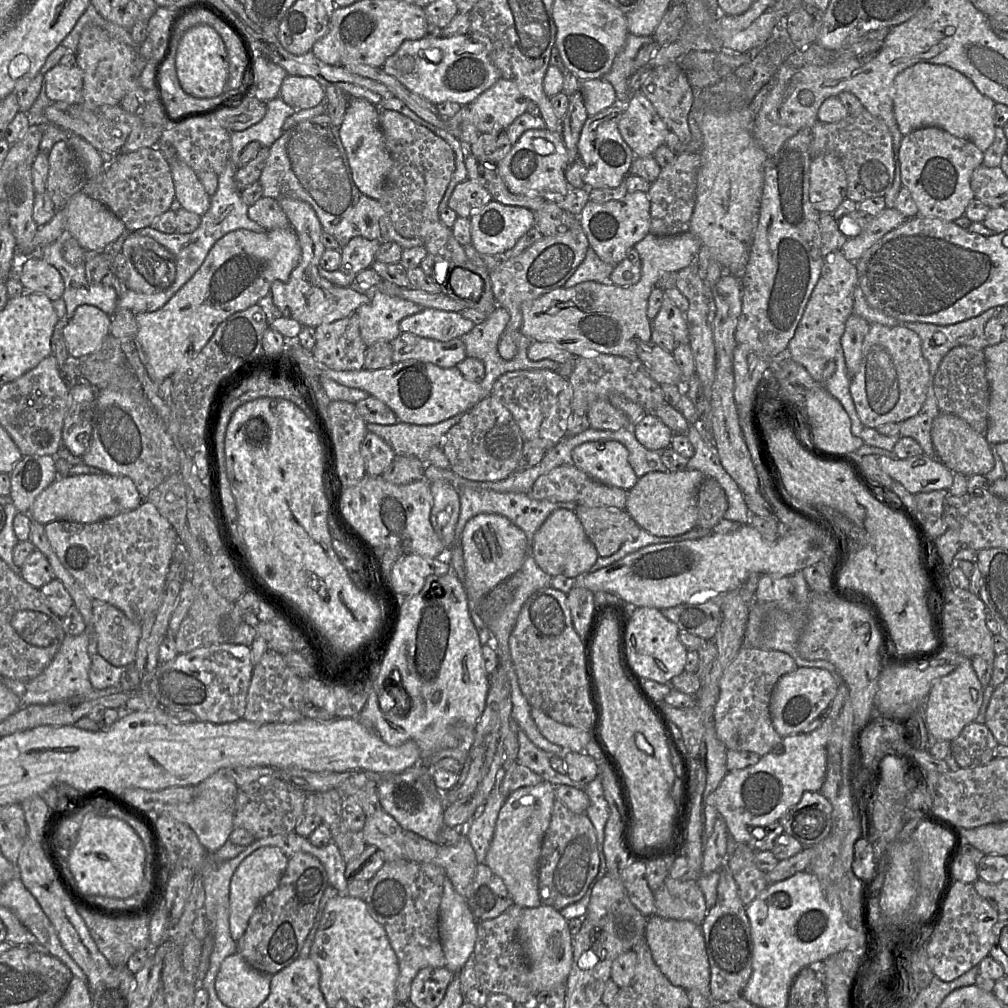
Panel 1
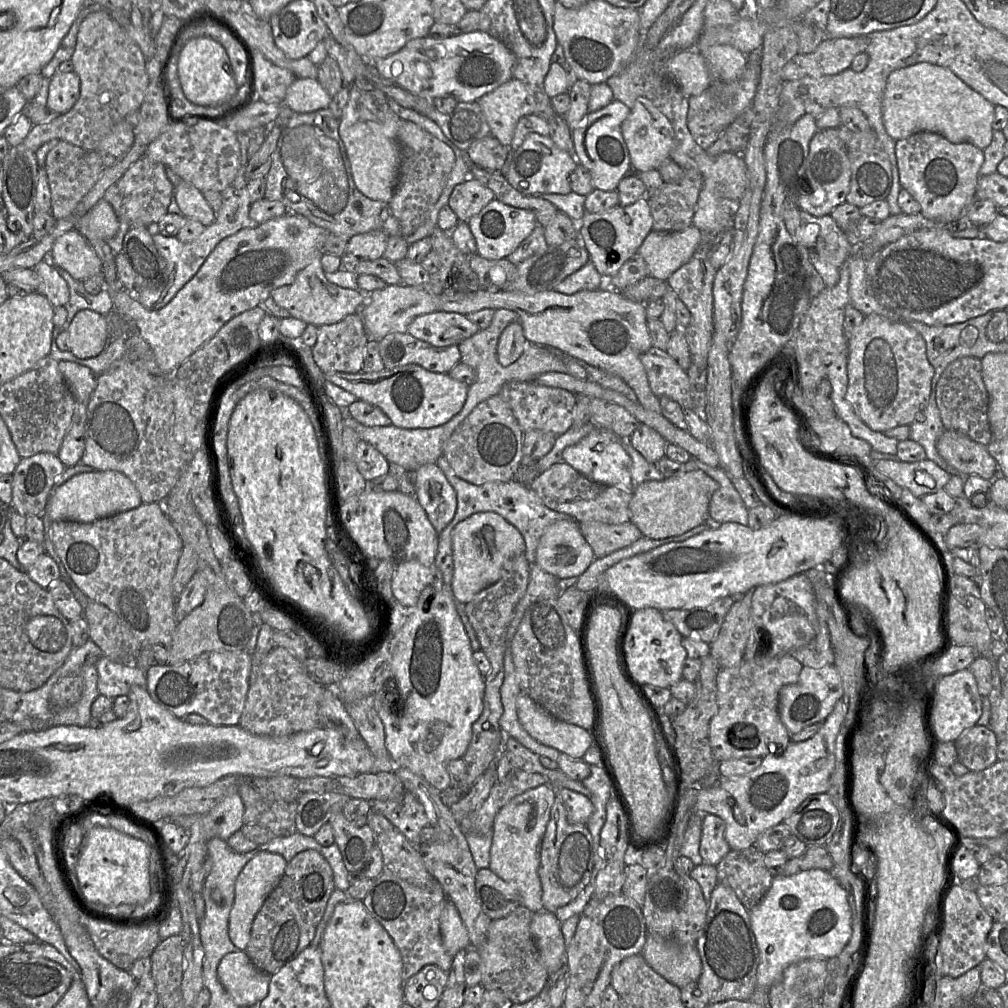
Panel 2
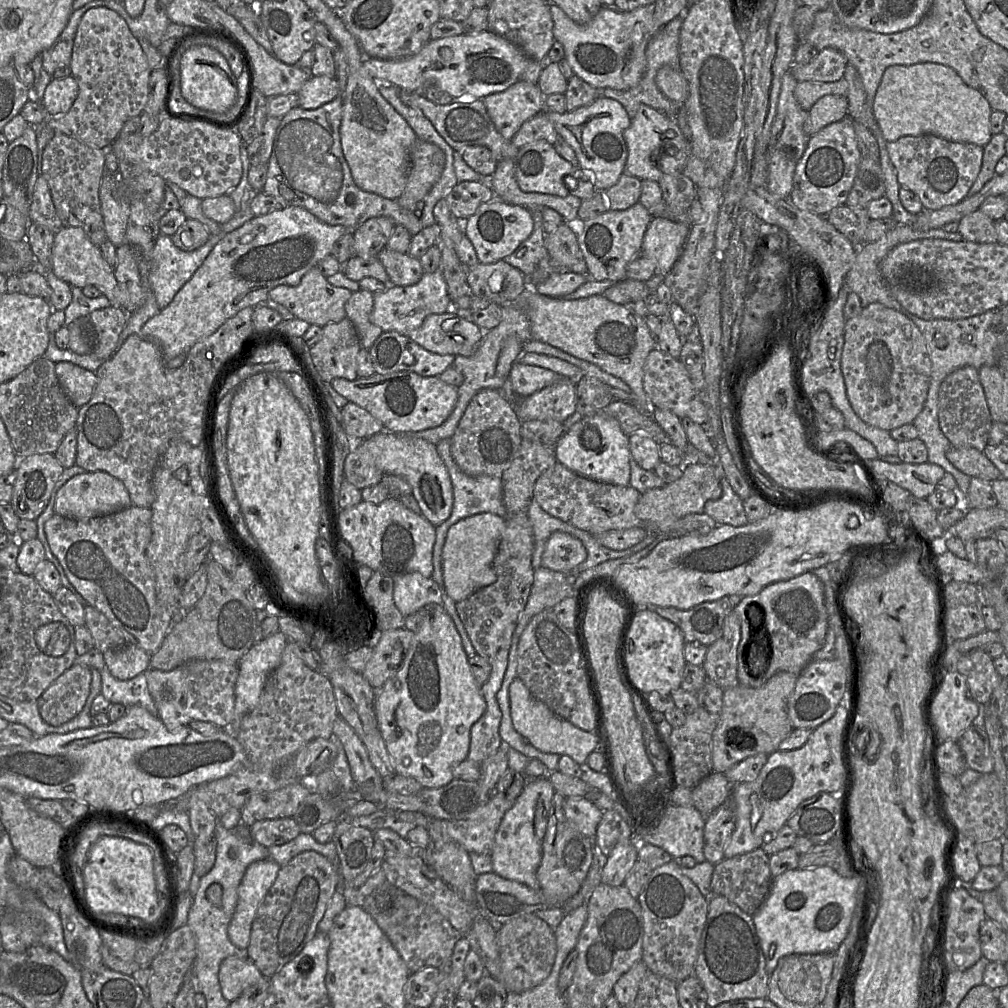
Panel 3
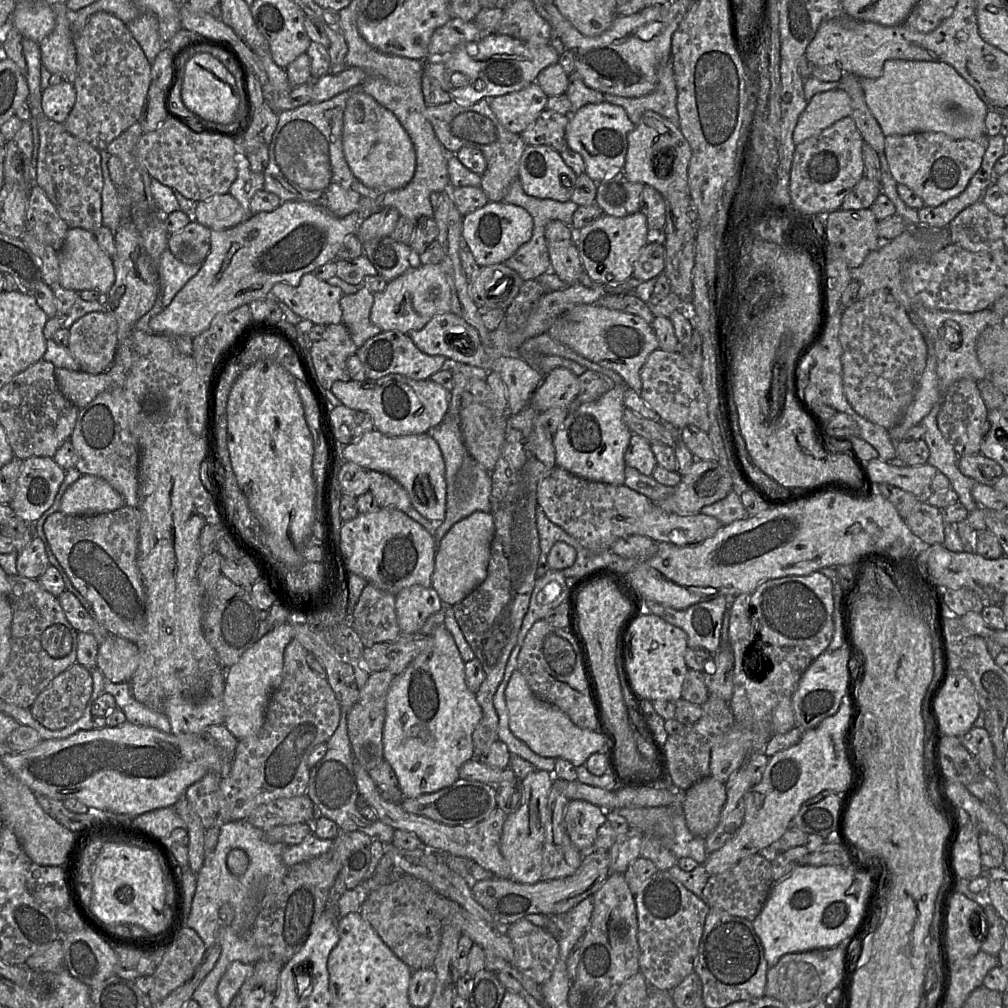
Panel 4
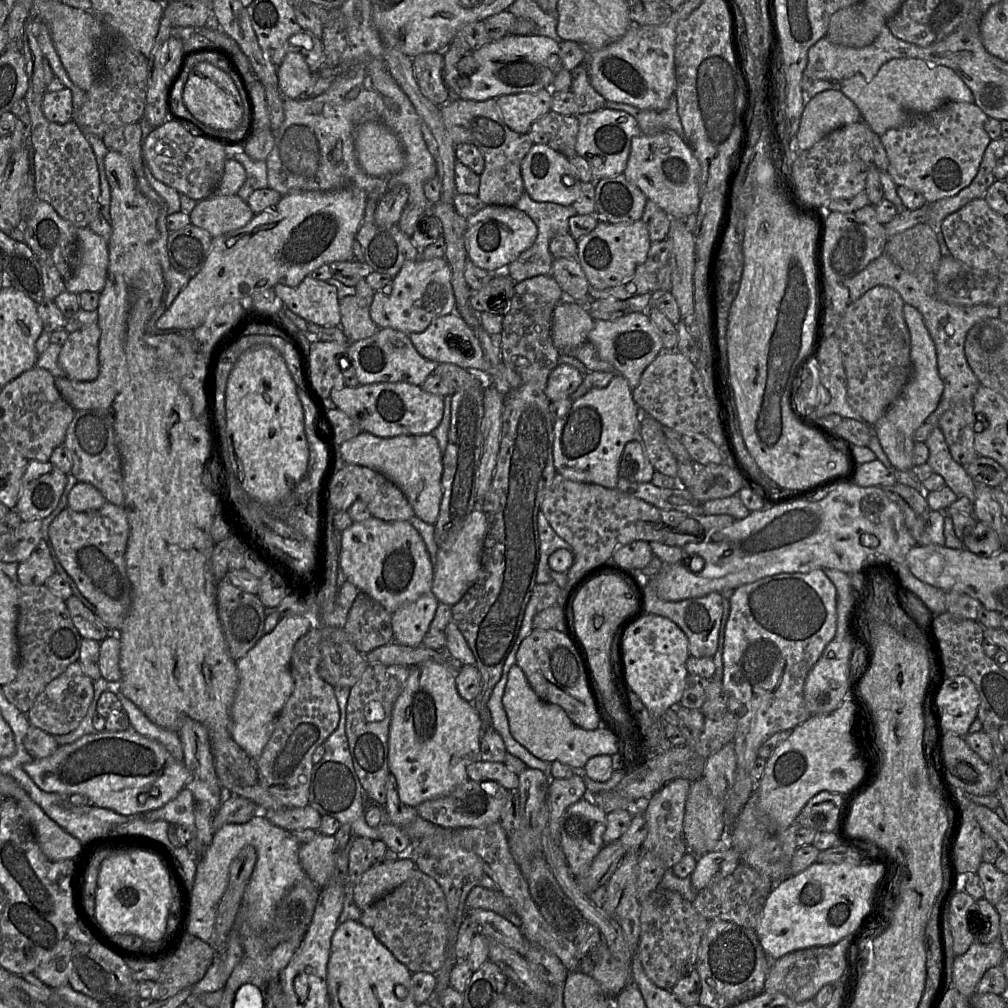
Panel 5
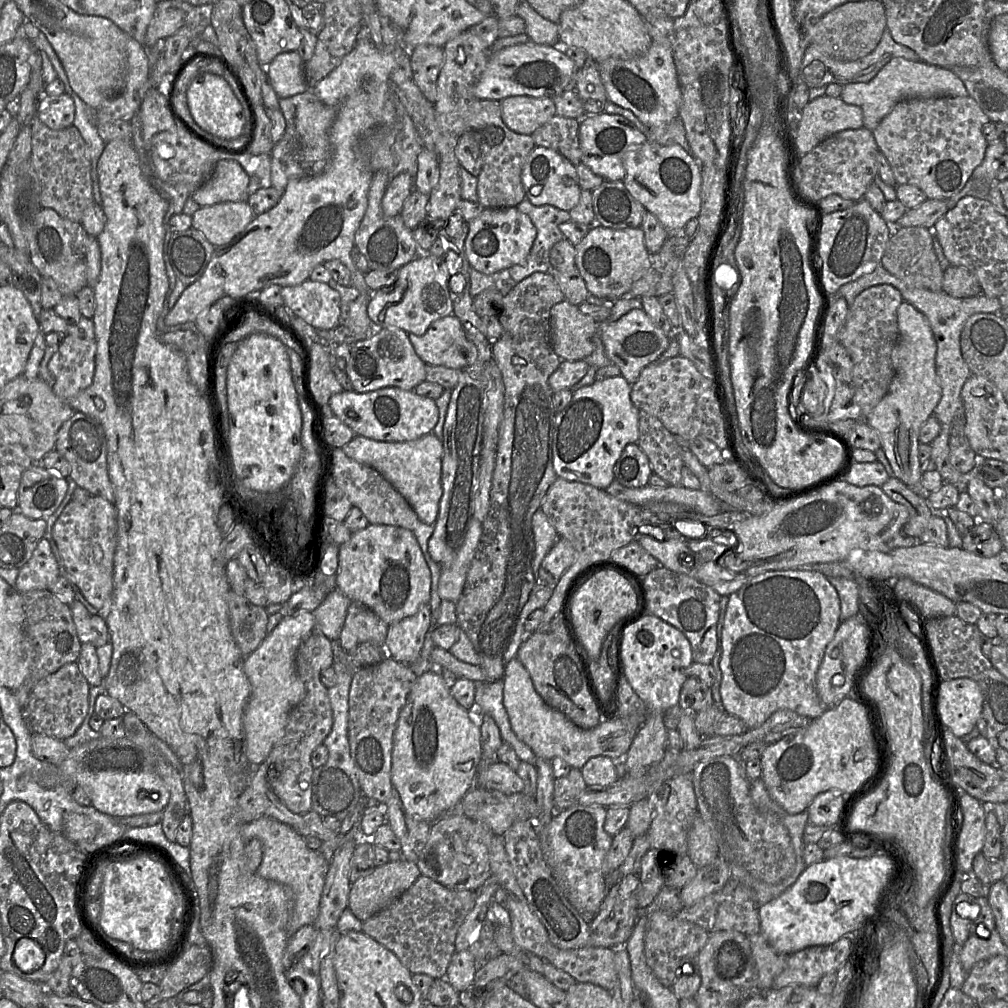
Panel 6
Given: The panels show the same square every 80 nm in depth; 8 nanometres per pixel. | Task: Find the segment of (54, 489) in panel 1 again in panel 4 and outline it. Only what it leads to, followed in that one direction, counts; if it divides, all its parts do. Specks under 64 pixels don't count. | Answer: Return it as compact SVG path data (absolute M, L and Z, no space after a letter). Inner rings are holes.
M83 474L64 492L59 511L68 515L94 516L123 506L124 499L106 480Z

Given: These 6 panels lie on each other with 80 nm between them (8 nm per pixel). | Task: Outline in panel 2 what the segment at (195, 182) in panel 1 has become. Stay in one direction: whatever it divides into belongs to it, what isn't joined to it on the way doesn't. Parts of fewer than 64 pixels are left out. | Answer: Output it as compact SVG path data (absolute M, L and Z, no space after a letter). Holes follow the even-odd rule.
M181 180L174 189L174 198L184 217L195 219L205 227L215 220L215 213L204 198L203 192L193 184Z

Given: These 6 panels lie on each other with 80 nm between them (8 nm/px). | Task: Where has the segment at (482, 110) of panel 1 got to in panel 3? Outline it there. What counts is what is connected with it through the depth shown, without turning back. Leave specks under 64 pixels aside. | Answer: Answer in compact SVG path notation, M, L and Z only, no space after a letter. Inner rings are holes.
M524 80L482 100L496 129L510 141L525 121L545 108L545 96L538 84Z

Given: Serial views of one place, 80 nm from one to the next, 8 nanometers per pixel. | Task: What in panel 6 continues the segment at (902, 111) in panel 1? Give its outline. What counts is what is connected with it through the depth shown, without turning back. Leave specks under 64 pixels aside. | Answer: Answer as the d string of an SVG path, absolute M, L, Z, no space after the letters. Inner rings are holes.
M901 57L891 59L869 82L850 83L842 86L840 98L856 105L863 113L864 127L874 131L895 105L907 98L933 98L939 96L968 96L962 80L950 69L927 64L921 60L910 61Z

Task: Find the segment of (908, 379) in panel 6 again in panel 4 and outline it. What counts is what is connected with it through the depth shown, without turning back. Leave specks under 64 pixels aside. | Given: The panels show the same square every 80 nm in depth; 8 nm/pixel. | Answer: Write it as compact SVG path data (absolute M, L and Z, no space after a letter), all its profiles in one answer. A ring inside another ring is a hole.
M909 312L908 316L914 326L923 335L927 348L927 362L920 379L915 397L908 407L902 420L888 429L891 440L897 444L903 441L906 432L921 423L925 416L932 410L939 399L939 380L937 375L937 357L930 334L921 317L915 312Z

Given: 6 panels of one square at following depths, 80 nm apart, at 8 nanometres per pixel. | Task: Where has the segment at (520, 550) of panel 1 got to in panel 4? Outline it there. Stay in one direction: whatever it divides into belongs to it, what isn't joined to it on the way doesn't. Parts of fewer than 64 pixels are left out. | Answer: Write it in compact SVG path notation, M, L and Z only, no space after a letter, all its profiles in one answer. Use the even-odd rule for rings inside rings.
M476 511L455 523L439 542L435 552L431 587L444 604L457 604L486 579L494 532L493 516L490 513Z

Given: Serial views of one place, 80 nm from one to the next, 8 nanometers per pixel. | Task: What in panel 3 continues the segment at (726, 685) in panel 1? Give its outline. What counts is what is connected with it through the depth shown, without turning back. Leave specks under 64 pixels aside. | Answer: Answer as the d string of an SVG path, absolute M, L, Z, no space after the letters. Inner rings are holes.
M779 672L757 688L736 685L724 690L722 711L712 735L713 771L725 773L729 768L755 754L771 754L794 729L788 714L788 699L794 691L799 674Z

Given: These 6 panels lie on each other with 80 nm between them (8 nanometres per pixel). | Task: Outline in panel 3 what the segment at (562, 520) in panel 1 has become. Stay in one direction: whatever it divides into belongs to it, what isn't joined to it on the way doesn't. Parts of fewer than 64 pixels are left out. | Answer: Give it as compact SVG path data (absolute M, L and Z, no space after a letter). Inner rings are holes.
M554 532L547 540L541 559L543 568L569 573L587 558L582 542L565 532Z

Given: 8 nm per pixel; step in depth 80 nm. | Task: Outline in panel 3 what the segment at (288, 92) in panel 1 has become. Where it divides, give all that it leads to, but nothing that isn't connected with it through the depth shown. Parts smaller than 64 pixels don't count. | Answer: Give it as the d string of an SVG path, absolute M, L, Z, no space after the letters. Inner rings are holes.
M310 76L297 94L299 107L316 109L338 97L340 89L335 78Z

